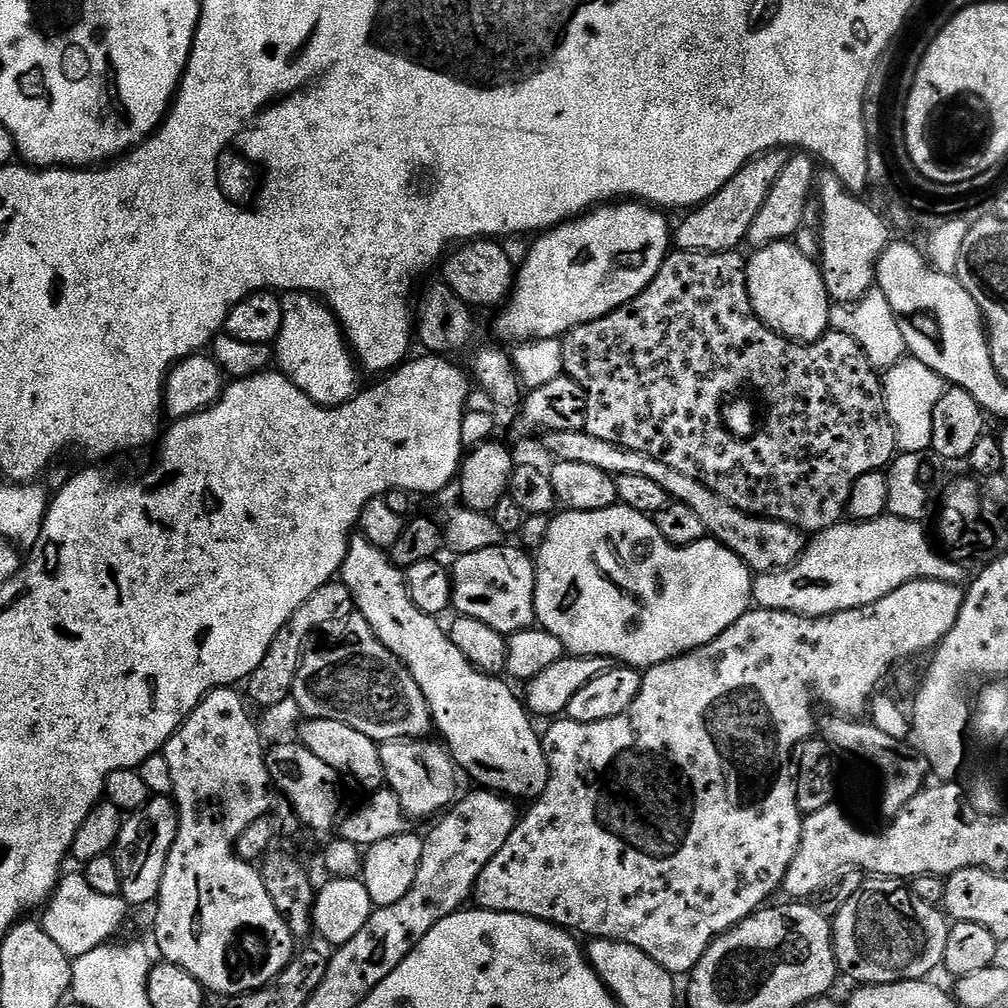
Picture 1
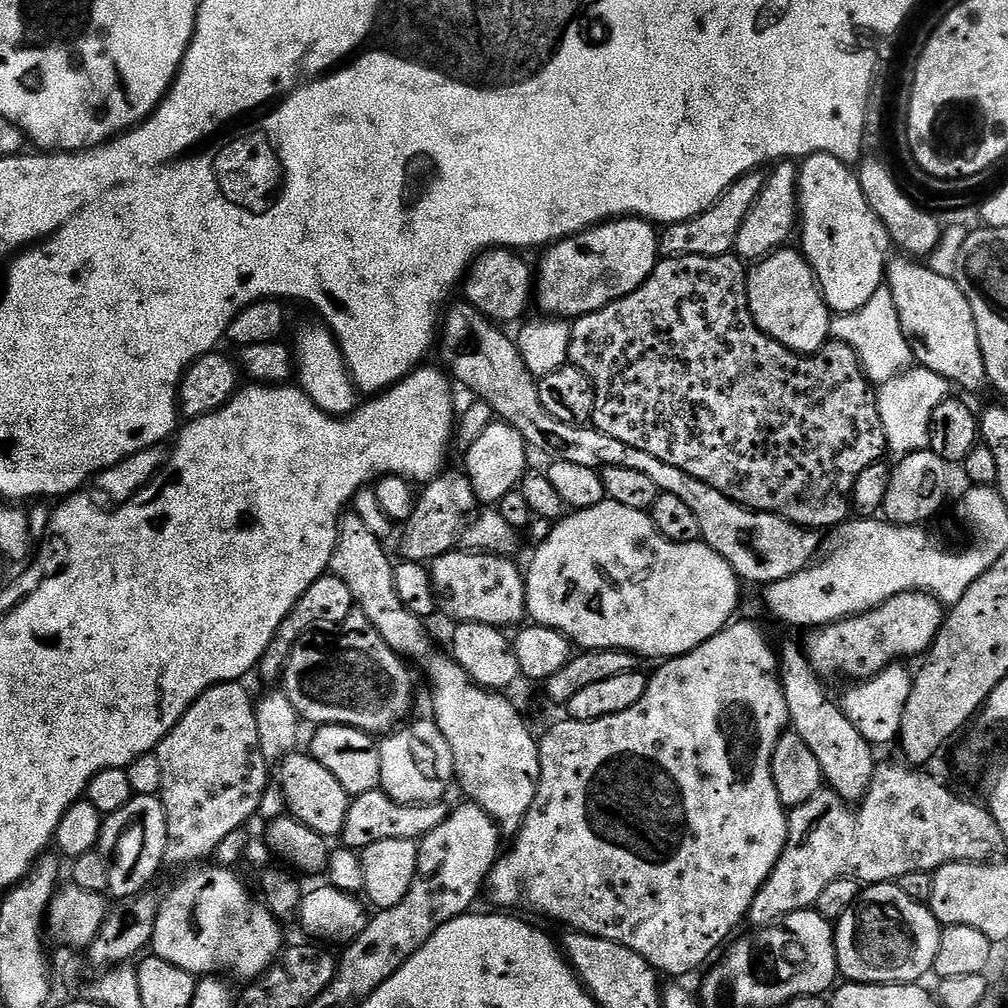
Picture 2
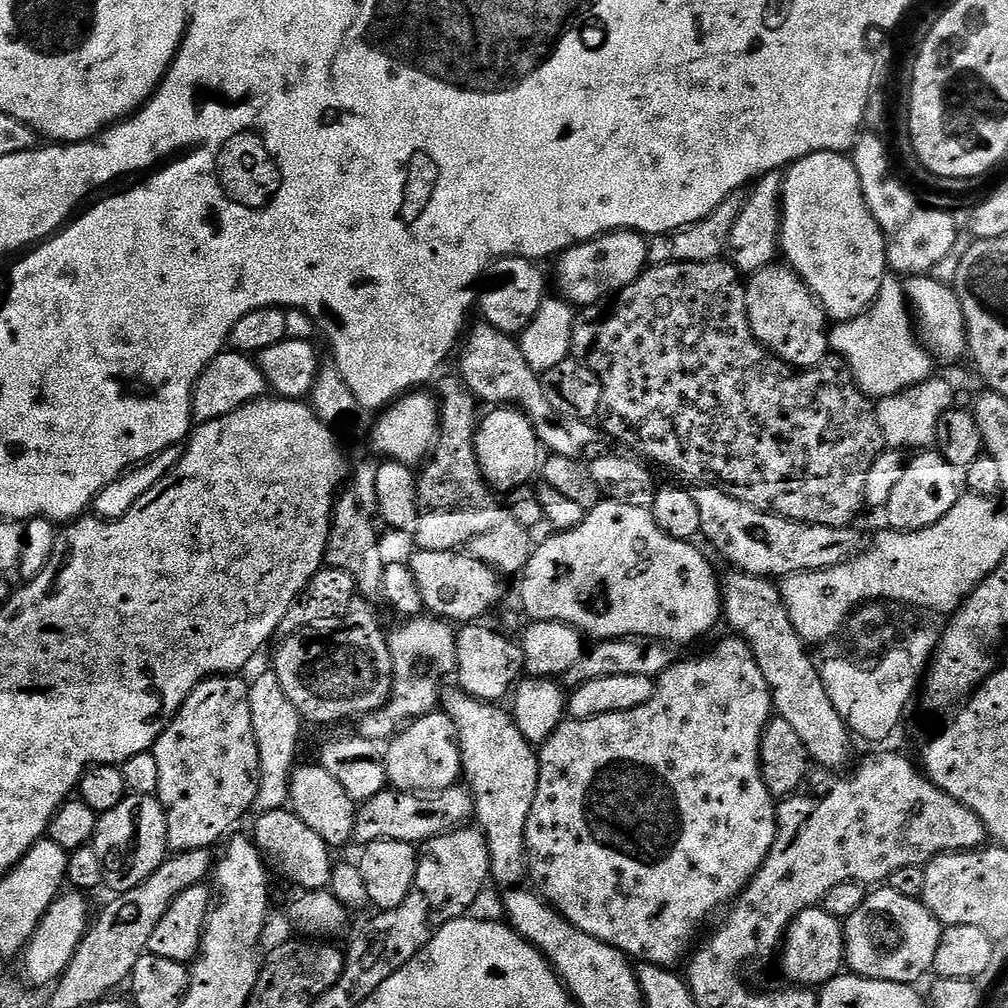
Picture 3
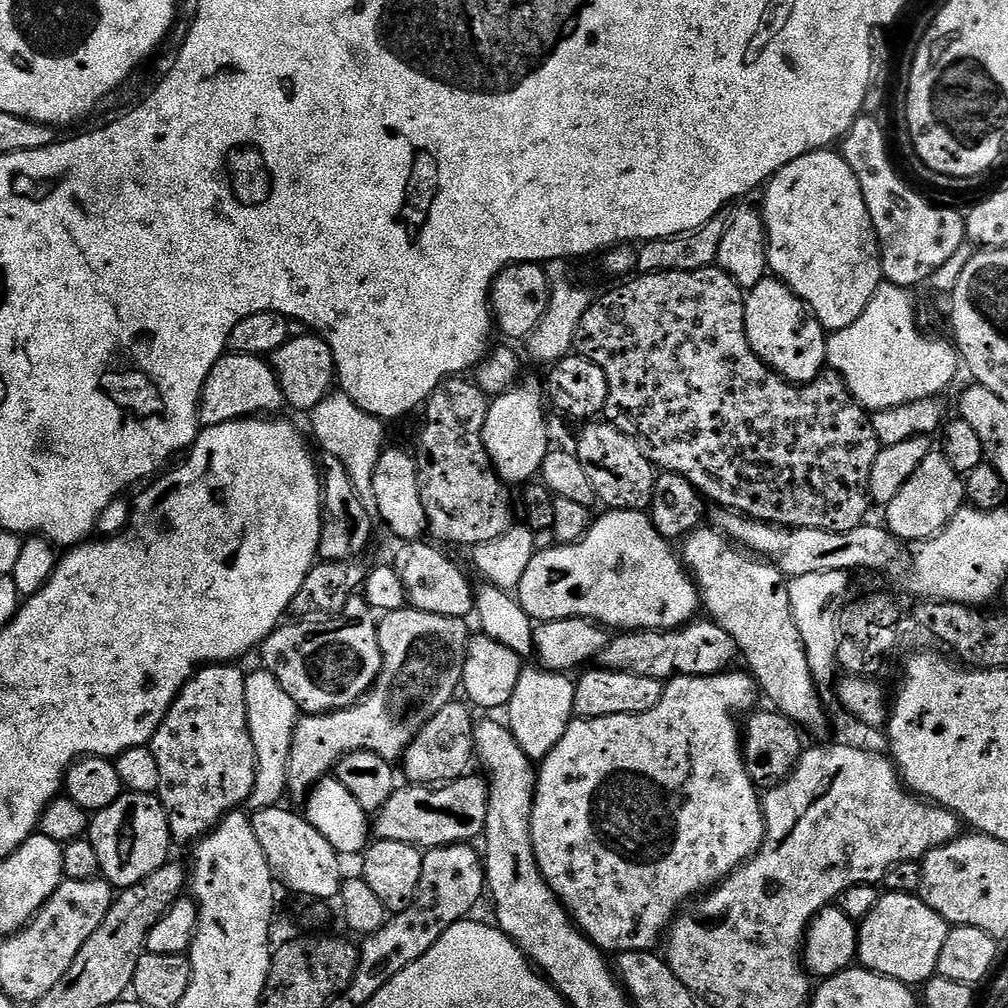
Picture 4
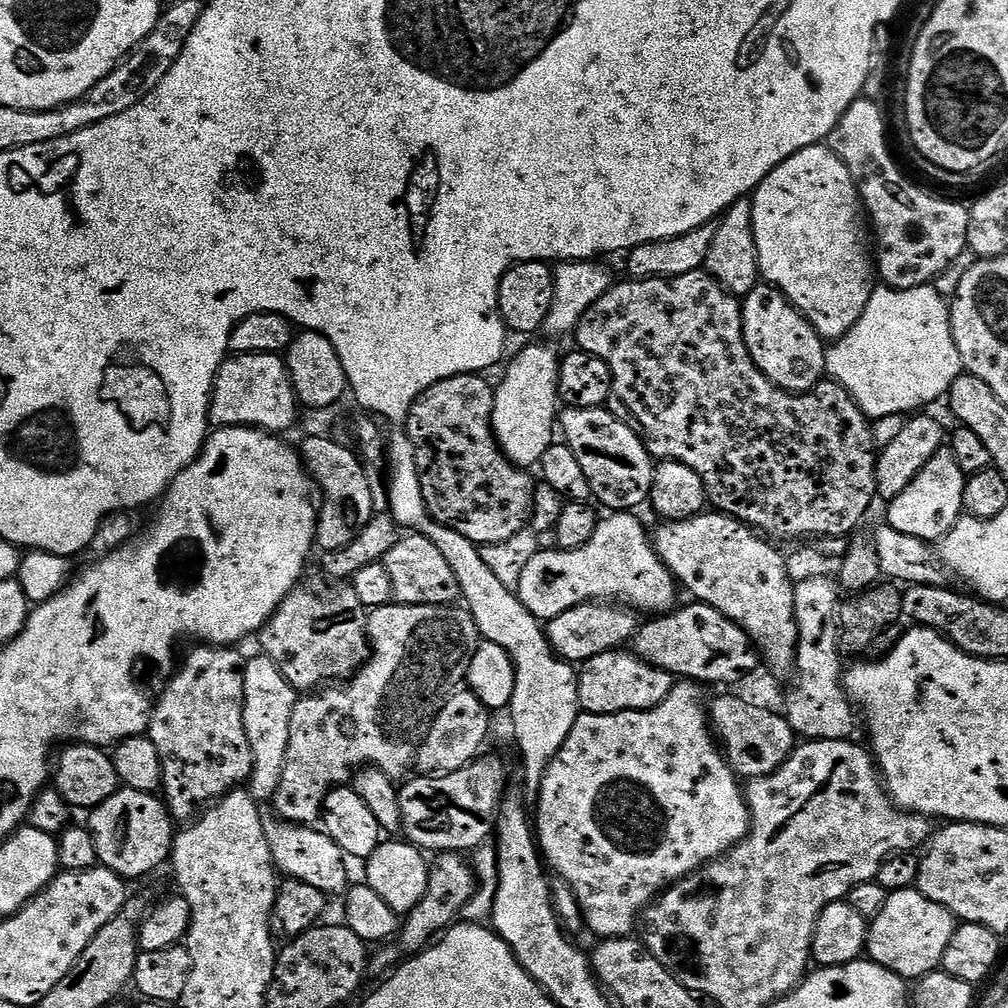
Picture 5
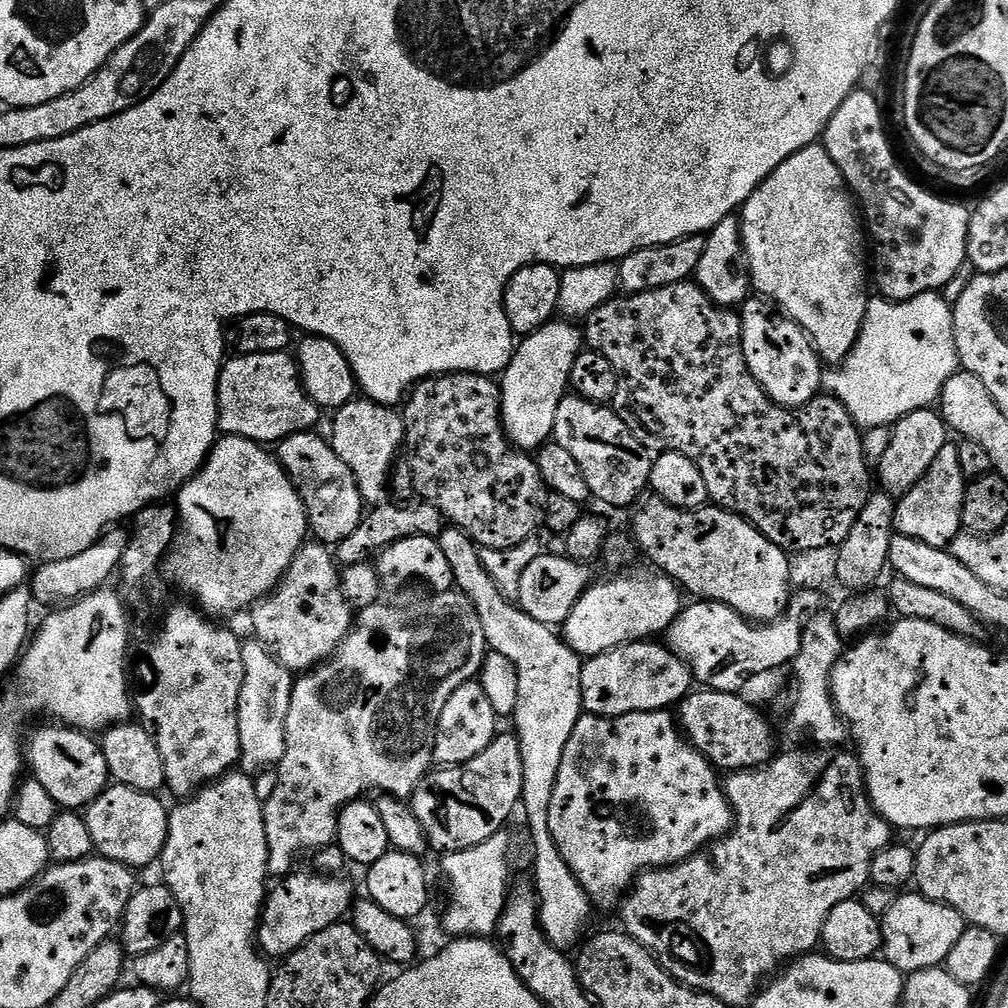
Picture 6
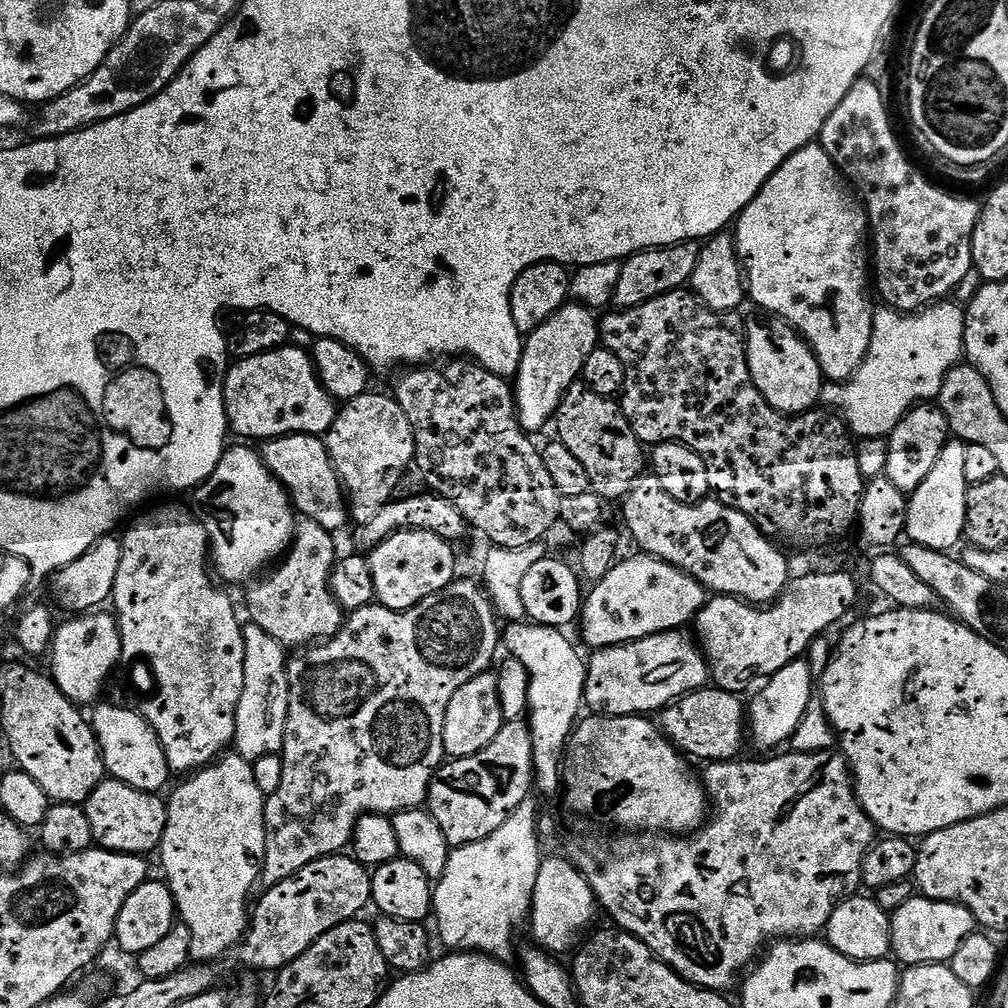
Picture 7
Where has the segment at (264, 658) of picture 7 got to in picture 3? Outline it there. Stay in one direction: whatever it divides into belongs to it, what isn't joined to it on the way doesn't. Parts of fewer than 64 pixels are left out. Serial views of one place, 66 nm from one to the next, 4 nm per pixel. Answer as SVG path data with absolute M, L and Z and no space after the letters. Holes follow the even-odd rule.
M268 670L256 681L253 679L248 693L250 694L250 722L254 722L254 738L258 742L260 759L260 785L254 808L260 814L278 811L283 809L290 800L292 773L297 763L296 751L300 748L302 717L294 702L286 698L286 690L282 690L282 682L278 682L275 671Z

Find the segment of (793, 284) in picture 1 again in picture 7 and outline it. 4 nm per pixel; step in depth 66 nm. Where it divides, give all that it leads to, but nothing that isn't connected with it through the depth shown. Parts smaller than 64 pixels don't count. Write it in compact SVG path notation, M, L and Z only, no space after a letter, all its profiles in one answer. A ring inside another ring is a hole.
M776 318L769 321L767 324L764 320L749 319L746 324L748 365L754 386L778 412L787 416L810 412L820 404L820 392L826 383L818 358L807 340L791 324Z

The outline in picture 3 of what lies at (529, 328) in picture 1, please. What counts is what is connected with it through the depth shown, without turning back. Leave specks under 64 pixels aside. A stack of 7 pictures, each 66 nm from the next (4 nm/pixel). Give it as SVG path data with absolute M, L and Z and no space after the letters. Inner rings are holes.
M631 230L605 232L560 253L556 264L556 288L572 304L601 303L640 277L648 264L648 240Z

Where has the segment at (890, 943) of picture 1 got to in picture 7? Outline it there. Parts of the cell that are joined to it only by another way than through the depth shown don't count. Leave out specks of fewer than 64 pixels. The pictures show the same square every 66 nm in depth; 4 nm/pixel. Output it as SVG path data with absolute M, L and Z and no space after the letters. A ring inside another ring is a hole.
M913 895L906 906L891 913L892 950L891 955L901 965L948 964L952 956L966 942L968 936L977 931L976 919L961 904L941 900L930 900L926 896Z

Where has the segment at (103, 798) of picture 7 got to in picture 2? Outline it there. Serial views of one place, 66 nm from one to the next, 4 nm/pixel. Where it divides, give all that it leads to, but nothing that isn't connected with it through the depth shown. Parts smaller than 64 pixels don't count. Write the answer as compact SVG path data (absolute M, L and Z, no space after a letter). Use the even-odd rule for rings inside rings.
M133 795L122 810L107 813L104 821L104 828L100 831L100 843L98 851L103 854L110 866L110 886L108 892L116 895L117 901L125 900L131 896L136 896L149 887L148 884L160 872L160 867L166 864L164 851L166 850L166 838L168 837L168 819L164 803L160 801L159 796L138 796Z

